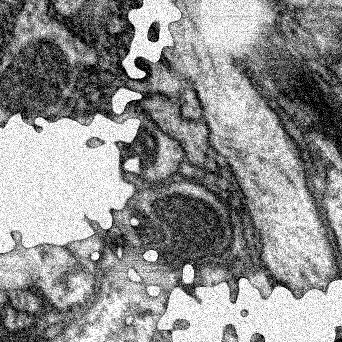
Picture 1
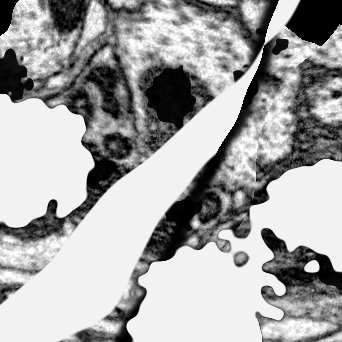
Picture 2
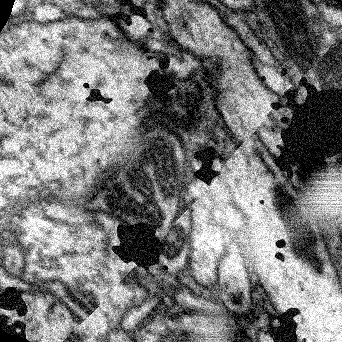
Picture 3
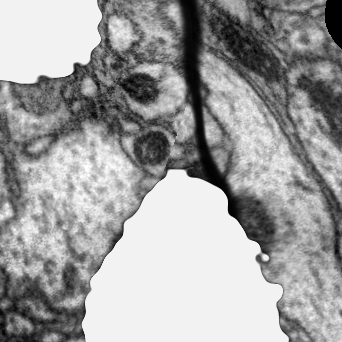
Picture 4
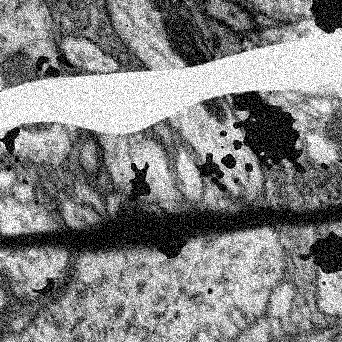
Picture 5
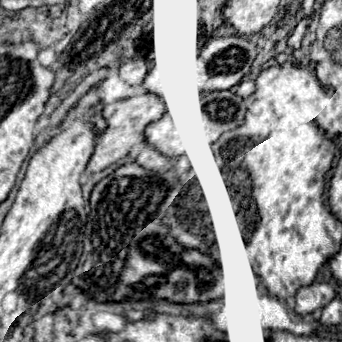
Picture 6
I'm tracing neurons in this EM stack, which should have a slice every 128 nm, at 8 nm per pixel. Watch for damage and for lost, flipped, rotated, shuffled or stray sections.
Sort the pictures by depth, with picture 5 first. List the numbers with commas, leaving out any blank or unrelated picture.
5, 3, 1, 4, 6, 2

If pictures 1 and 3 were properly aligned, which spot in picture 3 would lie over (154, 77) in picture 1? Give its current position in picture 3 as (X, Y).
(233, 265)

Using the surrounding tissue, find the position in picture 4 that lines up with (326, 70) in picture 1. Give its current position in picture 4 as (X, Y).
(313, 70)

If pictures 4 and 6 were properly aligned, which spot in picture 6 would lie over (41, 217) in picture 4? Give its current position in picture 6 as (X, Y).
(303, 213)

